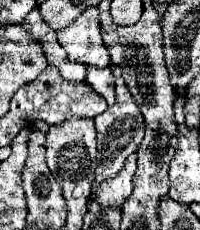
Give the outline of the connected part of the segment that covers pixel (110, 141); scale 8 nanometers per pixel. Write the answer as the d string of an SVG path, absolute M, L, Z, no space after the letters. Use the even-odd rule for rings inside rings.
M111 65L111 71L113 71L113 77L115 77L115 91L117 91L117 101L113 107L109 107L105 113L97 115L95 117L95 129L97 129L97 153L99 153L99 165L97 165L97 171L95 171L95 181L93 181L93 191L97 189L97 185L109 177L115 177L127 155L135 153L141 139L143 139L143 131L145 131L145 121L143 121L143 115L129 91L129 87L125 87L125 79L123 79L123 71L119 67L113 67Z

